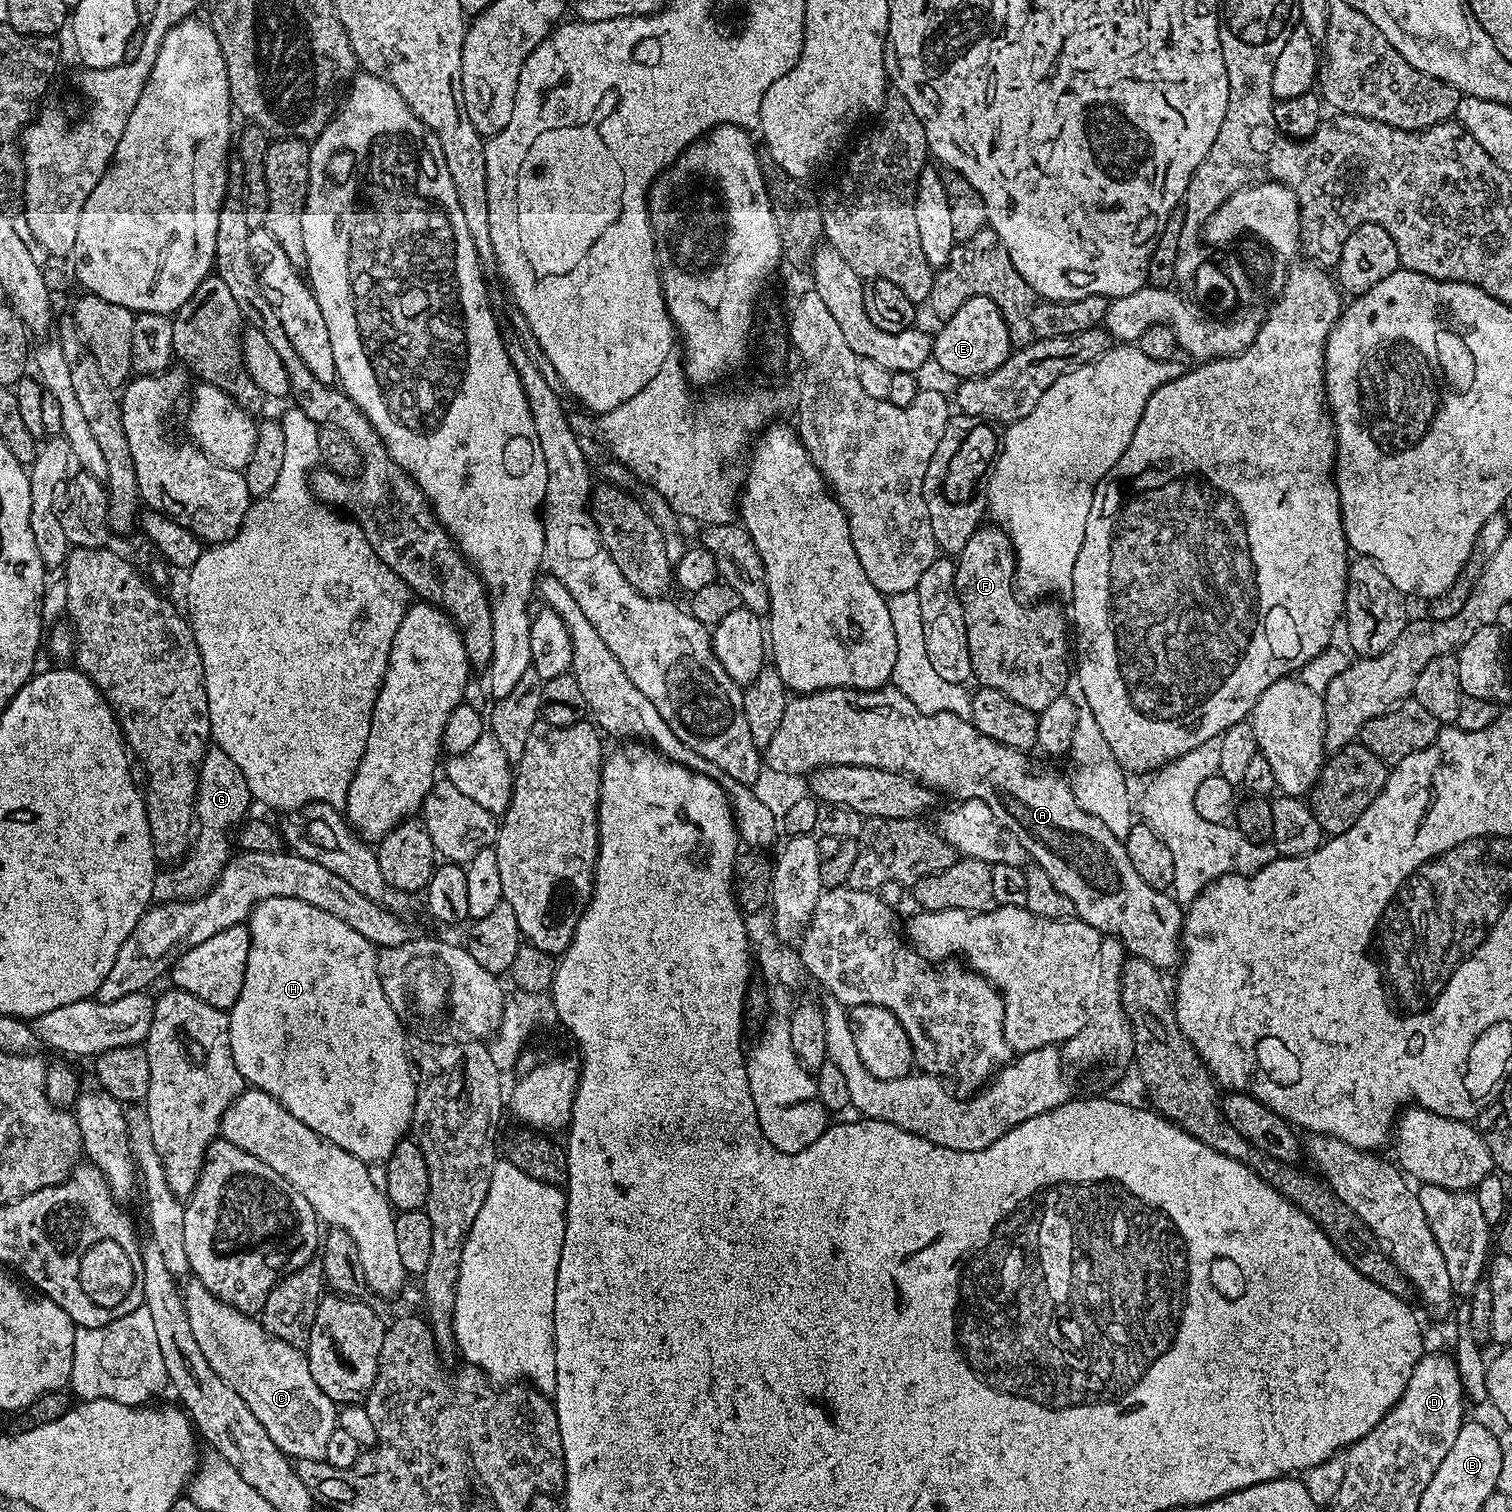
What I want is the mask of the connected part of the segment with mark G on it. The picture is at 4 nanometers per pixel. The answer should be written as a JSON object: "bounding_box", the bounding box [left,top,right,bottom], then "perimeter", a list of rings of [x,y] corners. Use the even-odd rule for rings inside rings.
{"bounding_box":[152,746,253,901],"perimeter":[[[215,746],[209,747],[208,753],[202,758],[198,774],[194,839],[183,859],[169,867],[172,868],[169,872],[157,871],[152,891],[153,901],[194,900],[207,894],[220,875],[220,869],[233,855],[234,840],[230,833],[244,824],[249,815],[248,807],[253,807],[253,804],[250,786],[246,786],[246,778],[242,778],[242,770],[234,766],[230,754]]]}

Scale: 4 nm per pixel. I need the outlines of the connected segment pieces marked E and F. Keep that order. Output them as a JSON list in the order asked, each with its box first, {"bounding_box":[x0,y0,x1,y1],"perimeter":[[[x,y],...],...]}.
[{"bounding_box":[932,296,1014,380],"perimeter":[[[975,296],[962,302],[954,318],[943,321],[939,327],[940,333],[935,333],[932,342],[932,360],[942,371],[960,380],[973,380],[975,376],[998,370],[1014,351],[1006,322],[988,296]]]},{"bounding_box":[956,526,1070,714],"perimeter":[[[984,526],[977,530],[966,542],[963,550],[959,552],[958,559],[956,560],[956,593],[962,602],[962,610],[966,618],[966,638],[970,646],[972,674],[977,685],[985,688],[993,688],[994,690],[1002,690],[1002,694],[1006,694],[1006,698],[1014,698],[1014,702],[1018,702],[1018,706],[1026,706],[1026,710],[1039,714],[1042,710],[1046,710],[1046,706],[1050,706],[1050,702],[1054,702],[1054,698],[1065,695],[1068,686],[1070,679],[1070,620],[1066,615],[1065,609],[1063,612],[1058,605],[1052,604],[1056,602],[1036,602],[1033,603],[1036,604],[1033,608],[1027,608],[1023,604],[1025,601],[1018,595],[1018,589],[1015,585],[1016,551],[1012,548],[1012,543],[1007,532],[996,526],[991,527],[987,528],[987,526]]]}]

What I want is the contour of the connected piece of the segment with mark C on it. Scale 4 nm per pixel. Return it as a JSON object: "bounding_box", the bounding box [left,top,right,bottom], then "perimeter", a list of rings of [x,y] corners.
{"bounding_box":[182,1278,338,1460],"perimeter":[[[192,1278],[189,1281],[182,1288],[186,1315],[190,1318],[195,1341],[214,1373],[246,1402],[278,1450],[296,1460],[324,1460],[330,1434],[334,1434],[338,1426],[338,1408],[330,1398],[326,1398],[326,1394],[322,1394],[322,1390],[318,1390],[318,1382],[314,1382],[314,1374],[310,1374],[307,1355],[301,1349],[274,1338],[255,1315],[240,1312],[210,1294],[210,1290],[206,1290],[200,1280]]]}

